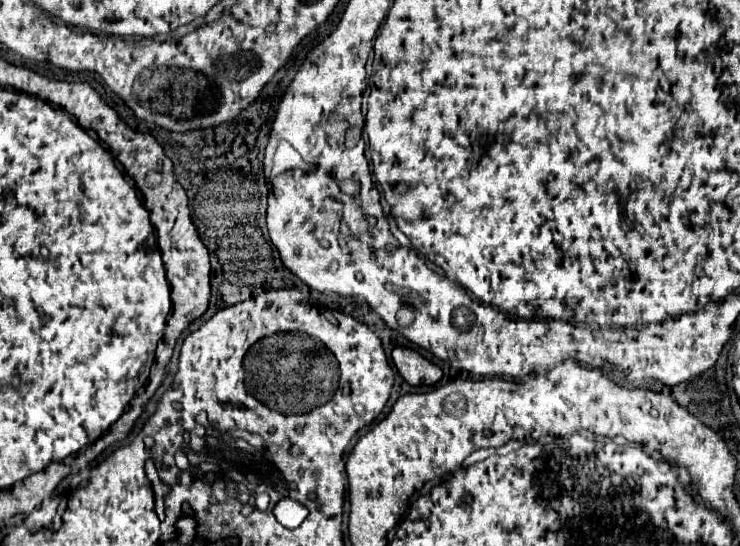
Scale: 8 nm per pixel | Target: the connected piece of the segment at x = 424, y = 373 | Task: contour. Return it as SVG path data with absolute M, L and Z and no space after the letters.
M395 347L393 363L409 385L433 385L443 377L443 371L435 363L409 347Z

